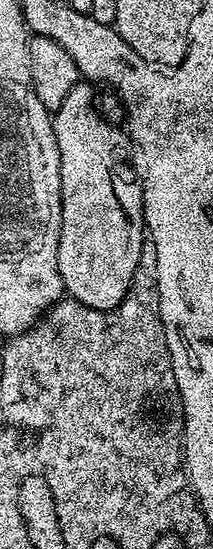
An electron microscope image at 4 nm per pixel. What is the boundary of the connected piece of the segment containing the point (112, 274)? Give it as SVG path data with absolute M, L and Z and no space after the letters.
M78 83L75 88L67 95L67 99L63 99L63 103L57 110L55 110L55 116L53 117L53 130L55 131L55 139L57 140L57 146L59 147L59 163L61 164L61 234L59 235L59 275L63 279L63 283L65 284L65 293L68 294L70 298L74 301L78 301L79 303L83 303L87 307L91 307L92 309L113 309L117 306L120 301L122 301L127 295L127 291L131 287L131 283L133 282L133 276L135 275L135 267L139 263L139 255L141 254L141 248L143 247L143 243L147 239L147 230L145 227L145 204L143 203L143 199L141 198L141 178L139 176L138 170L135 168L134 162L133 165L129 162L129 149L131 153L131 142L127 136L126 130L124 128L116 129L115 126L112 125L111 122L108 121L107 118L101 117L101 113L99 110L93 106L93 90L94 86L89 83Z

